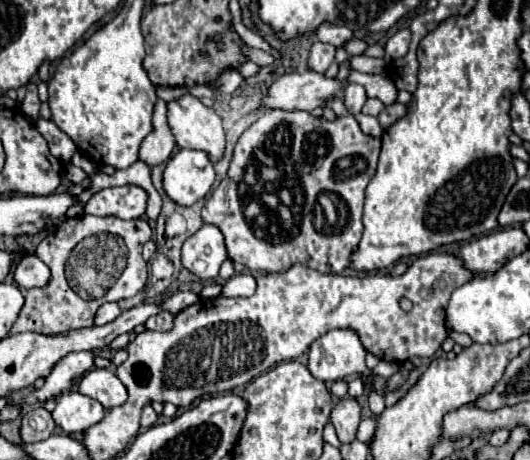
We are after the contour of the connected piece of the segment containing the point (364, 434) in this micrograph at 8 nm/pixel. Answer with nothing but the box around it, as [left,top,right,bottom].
[357,419,375,443]

